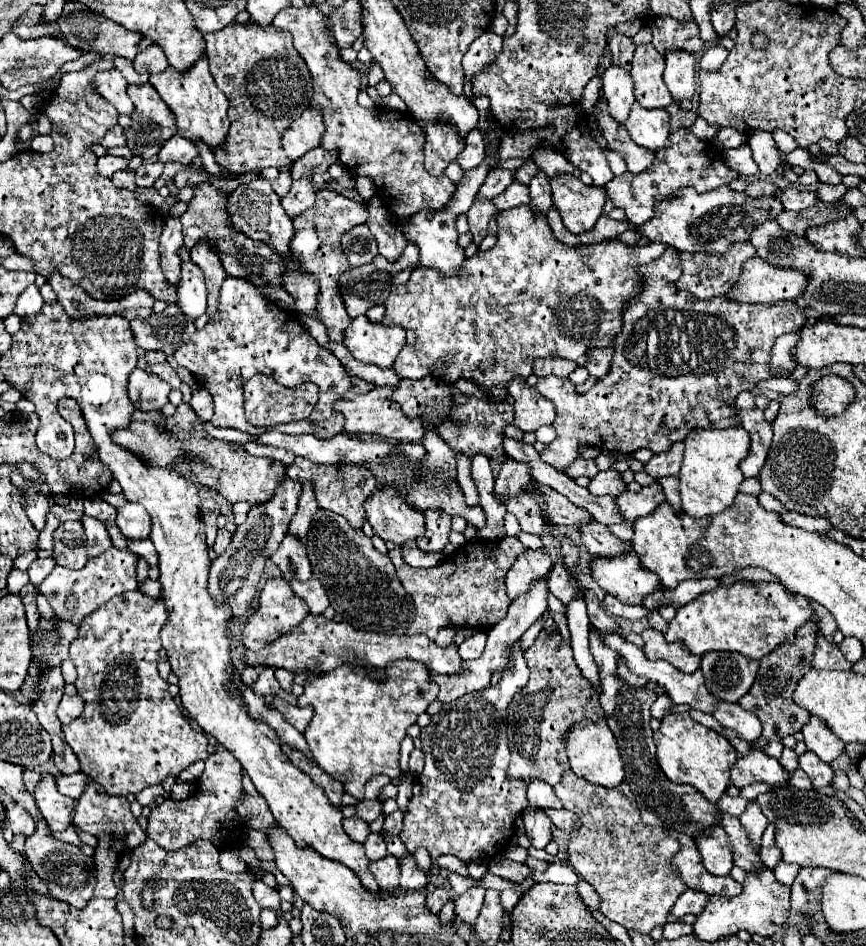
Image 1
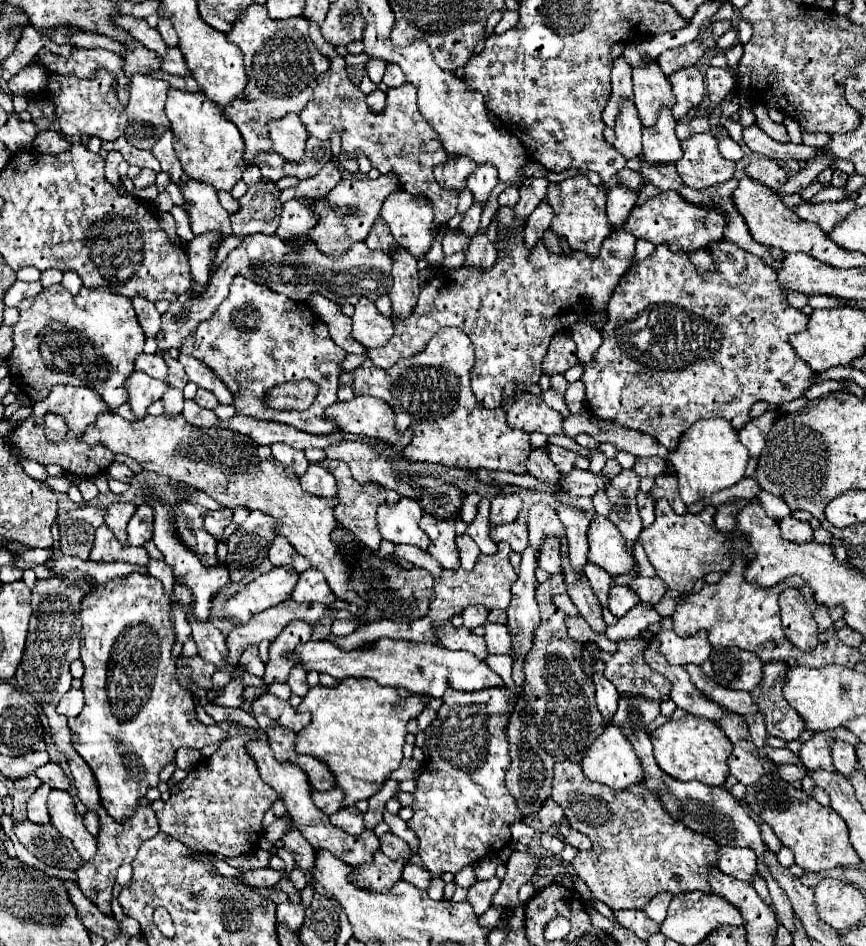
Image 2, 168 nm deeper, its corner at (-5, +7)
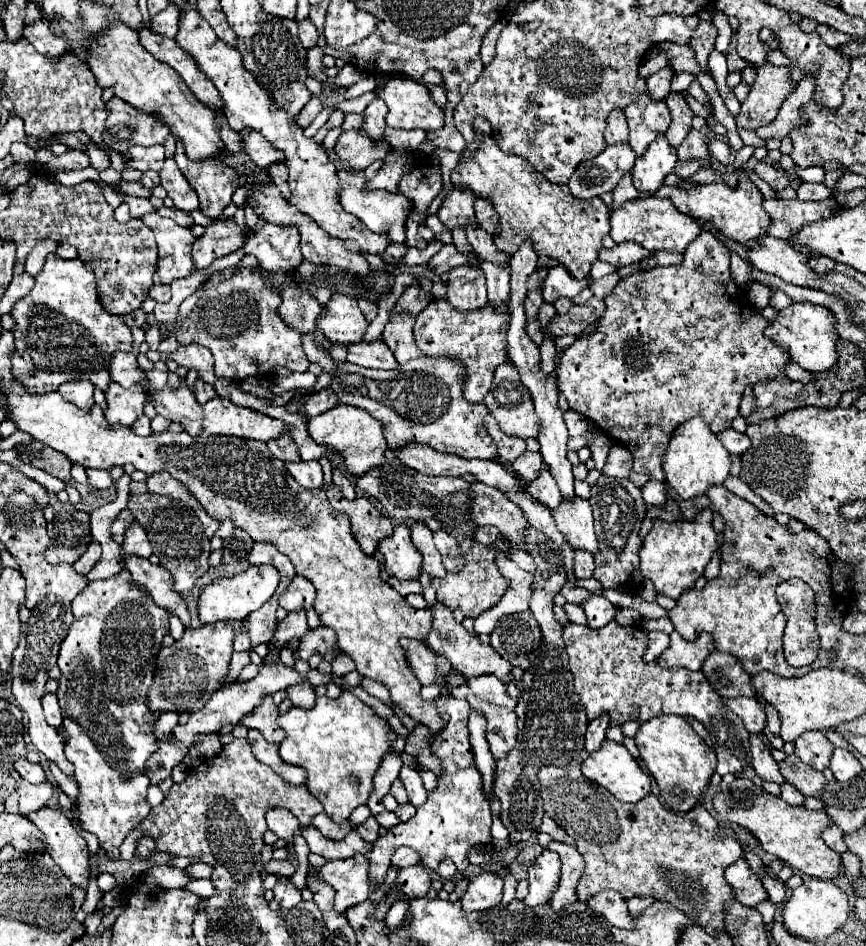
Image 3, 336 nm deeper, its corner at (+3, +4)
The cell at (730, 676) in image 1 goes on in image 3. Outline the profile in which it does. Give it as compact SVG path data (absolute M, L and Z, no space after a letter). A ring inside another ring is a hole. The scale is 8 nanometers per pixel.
M714 651L704 661L702 673L706 675L708 683L720 697L756 697L756 691L752 687L752 675L744 671L742 663L728 653Z

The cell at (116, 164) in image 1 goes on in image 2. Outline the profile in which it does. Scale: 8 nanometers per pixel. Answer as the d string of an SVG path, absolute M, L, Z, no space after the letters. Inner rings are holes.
M108 152L108 156L106 156L106 180L118 189L122 186L120 176L118 176L118 164L120 162L122 162L120 152Z

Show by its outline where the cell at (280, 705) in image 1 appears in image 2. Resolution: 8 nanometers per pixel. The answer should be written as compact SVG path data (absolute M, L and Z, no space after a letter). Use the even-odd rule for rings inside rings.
M264 694L258 700L252 702L252 716L256 714L266 714L270 716L278 726L292 730L294 734L298 734L302 728L306 728L310 724L310 714L300 714L296 712L290 702L284 702L280 698L276 698L274 694Z

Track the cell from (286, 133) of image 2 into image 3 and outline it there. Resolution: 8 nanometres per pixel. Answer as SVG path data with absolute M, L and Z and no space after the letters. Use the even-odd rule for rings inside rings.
M250 129L244 137L244 147L246 147L246 153L250 155L250 159L258 167L266 167L276 161L284 161L284 151L276 149L272 143L268 143L268 139L264 139L264 135L260 135L260 131Z

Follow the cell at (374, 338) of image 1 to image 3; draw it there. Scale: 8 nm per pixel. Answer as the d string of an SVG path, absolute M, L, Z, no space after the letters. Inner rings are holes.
M334 295L332 303L326 305L328 313L320 319L320 329L326 339L334 343L362 343L362 337L370 325L370 321L360 311L356 299L346 295Z

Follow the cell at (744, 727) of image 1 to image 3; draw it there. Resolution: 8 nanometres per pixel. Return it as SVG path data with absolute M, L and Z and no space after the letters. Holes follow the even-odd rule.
M752 733L750 735L750 749L752 749L752 767L756 771L756 775L764 781L774 781L774 783L782 783L784 777L778 769L778 763L774 761L774 757L770 755L768 747L762 741L762 733Z

